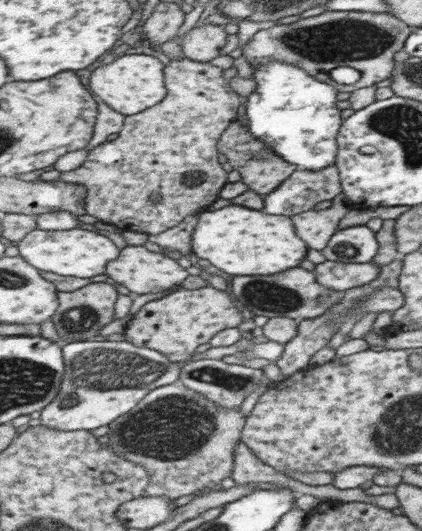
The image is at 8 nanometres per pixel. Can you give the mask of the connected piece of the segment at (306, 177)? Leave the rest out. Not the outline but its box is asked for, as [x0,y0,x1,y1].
[264,166,340,216]

